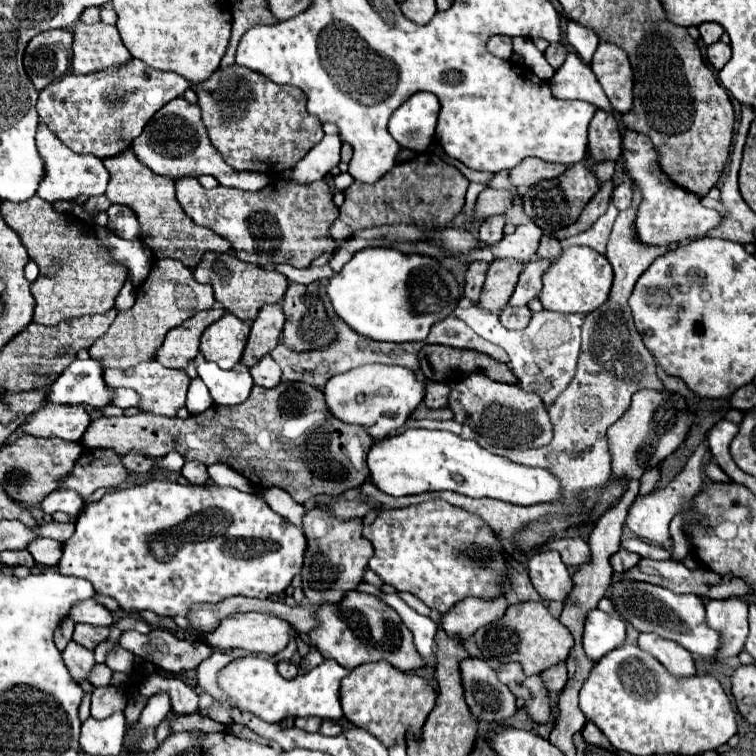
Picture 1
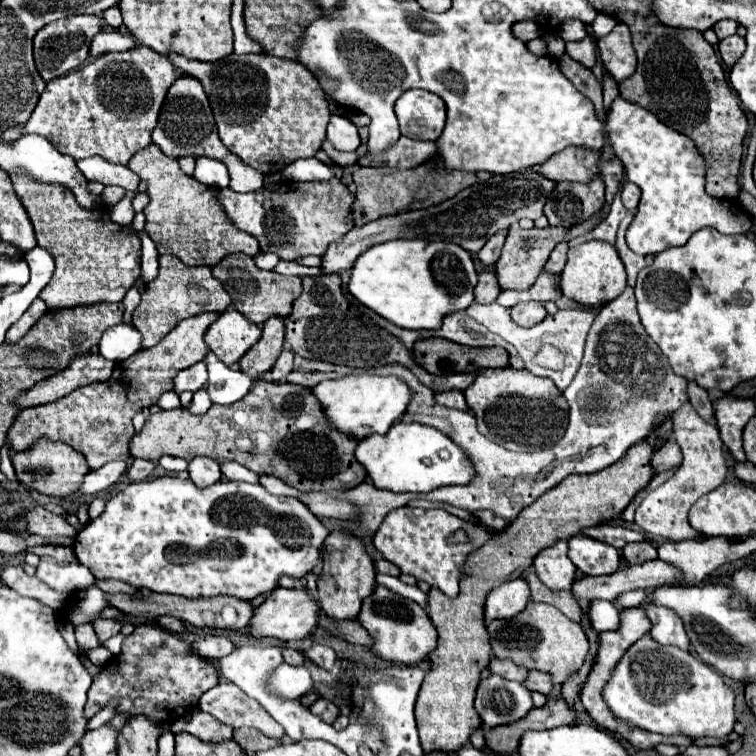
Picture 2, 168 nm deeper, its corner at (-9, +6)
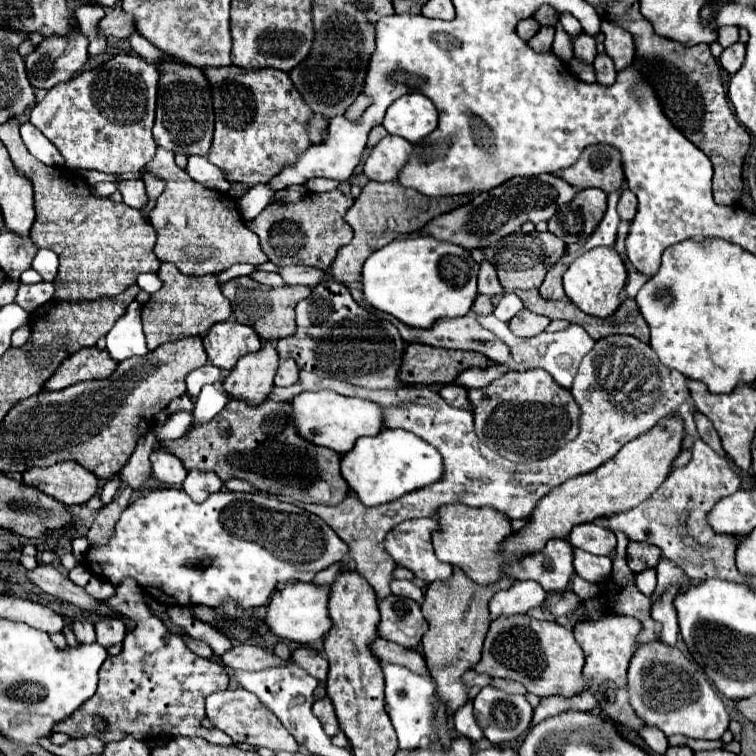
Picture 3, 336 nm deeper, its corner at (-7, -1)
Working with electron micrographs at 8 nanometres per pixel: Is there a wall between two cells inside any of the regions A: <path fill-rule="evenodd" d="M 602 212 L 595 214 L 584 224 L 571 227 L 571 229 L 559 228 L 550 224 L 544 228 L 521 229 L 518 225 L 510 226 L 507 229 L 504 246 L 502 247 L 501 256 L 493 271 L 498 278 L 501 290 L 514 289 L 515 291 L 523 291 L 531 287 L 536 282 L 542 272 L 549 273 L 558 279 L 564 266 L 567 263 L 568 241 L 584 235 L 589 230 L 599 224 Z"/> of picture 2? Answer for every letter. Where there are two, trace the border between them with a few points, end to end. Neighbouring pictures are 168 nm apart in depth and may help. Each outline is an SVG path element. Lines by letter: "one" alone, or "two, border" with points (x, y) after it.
A: two, border (566, 242), (560, 242), (551, 251), (543, 266), (543, 271)

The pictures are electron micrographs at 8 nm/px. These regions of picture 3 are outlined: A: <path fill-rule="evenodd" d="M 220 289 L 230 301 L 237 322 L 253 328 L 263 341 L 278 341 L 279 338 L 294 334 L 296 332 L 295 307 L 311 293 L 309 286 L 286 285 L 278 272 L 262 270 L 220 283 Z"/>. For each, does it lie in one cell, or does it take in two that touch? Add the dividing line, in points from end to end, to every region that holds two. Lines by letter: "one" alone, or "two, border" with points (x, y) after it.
A: two, border (249, 274), (255, 280), (266, 285), (286, 285)

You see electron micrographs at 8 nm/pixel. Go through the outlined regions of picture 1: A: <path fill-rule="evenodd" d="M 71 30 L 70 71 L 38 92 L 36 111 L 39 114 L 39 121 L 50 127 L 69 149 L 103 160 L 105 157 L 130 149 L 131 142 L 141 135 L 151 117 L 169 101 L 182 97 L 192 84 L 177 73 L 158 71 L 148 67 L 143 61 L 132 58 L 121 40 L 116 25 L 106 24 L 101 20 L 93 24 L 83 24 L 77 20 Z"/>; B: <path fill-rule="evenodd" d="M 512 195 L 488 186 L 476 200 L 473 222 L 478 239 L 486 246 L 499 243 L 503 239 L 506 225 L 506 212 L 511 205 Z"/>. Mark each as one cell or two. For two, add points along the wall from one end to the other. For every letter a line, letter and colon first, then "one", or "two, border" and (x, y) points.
A: two, border (132, 58), (121, 65), (109, 66), (86, 74), (77, 74), (70, 71)
B: two, border (505, 214), (492, 214), (476, 225)

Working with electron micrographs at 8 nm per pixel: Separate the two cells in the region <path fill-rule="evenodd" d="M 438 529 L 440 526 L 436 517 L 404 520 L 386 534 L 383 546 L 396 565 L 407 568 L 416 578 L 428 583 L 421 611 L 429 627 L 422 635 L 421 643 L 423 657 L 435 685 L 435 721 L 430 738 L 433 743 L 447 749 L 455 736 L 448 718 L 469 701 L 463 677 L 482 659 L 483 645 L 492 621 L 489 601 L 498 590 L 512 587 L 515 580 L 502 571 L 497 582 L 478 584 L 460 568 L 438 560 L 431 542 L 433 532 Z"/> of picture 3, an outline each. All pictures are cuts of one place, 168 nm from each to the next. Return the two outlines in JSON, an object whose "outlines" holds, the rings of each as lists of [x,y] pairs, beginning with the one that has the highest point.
{"outlines":[[[[436,517],[404,520],[386,534],[383,540],[385,552],[396,565],[407,568],[416,578],[427,582],[428,585],[437,581],[447,583],[453,575],[453,567],[451,564],[438,560],[431,542],[433,532],[438,531],[438,529],[440,526]]],[[[453,567],[453,575],[447,583],[439,581],[429,584],[421,605],[422,615],[428,621],[427,632],[422,635],[423,657],[429,675],[435,685],[435,721],[431,741],[443,749],[449,748],[454,738],[448,718],[469,701],[468,689],[463,677],[482,659],[482,649],[489,632],[492,617],[489,601],[498,590],[512,587],[515,580],[502,571],[499,580],[491,584],[478,584],[460,568]]]]}

